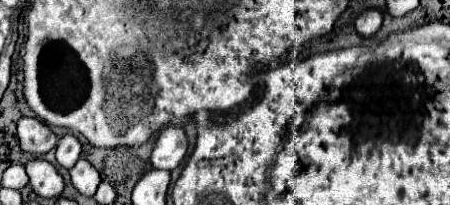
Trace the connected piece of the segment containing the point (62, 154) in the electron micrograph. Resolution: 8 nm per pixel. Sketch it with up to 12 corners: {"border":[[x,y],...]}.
{"border":[[73,134],[59,138],[55,156],[63,168],[73,168],[81,144]]}

